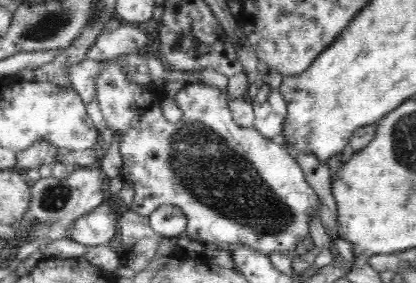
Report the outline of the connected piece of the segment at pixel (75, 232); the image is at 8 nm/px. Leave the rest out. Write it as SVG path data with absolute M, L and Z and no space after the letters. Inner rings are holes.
M106 203L70 226L70 238L88 246L106 246L117 240L119 216Z

